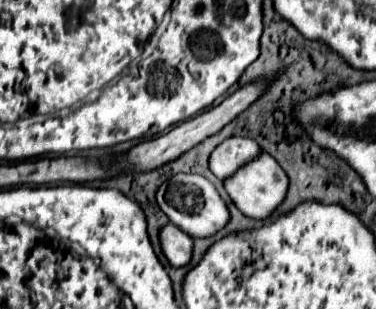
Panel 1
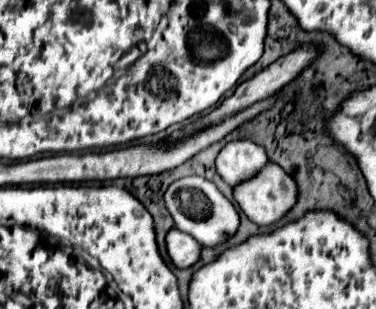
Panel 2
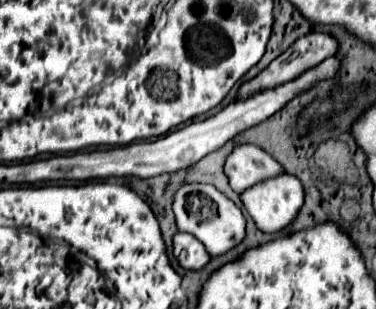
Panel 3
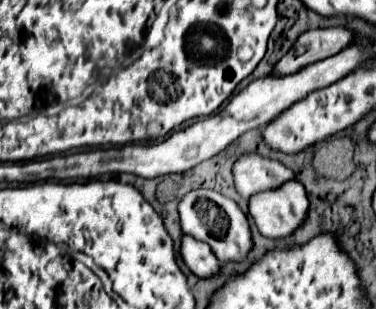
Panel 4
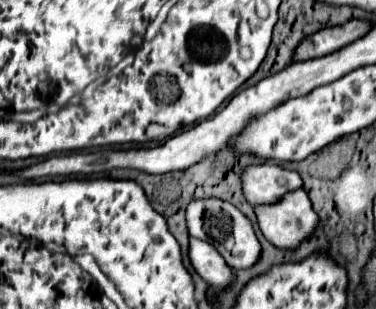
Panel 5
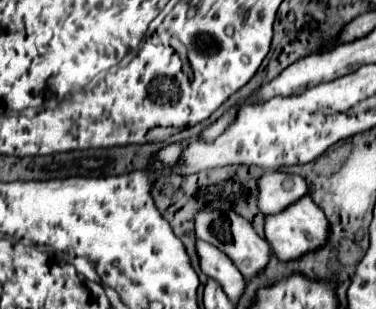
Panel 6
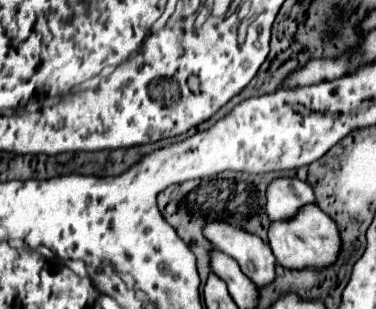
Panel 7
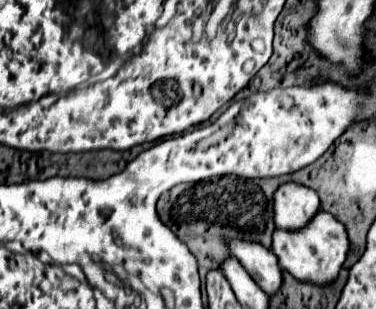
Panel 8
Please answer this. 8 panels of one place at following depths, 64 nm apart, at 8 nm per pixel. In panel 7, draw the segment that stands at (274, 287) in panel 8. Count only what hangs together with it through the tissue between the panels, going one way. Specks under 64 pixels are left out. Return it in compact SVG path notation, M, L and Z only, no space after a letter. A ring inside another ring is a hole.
M208 222L204 234L220 252L236 258L242 272L258 288L264 288L274 282L276 258L262 238L226 222Z

